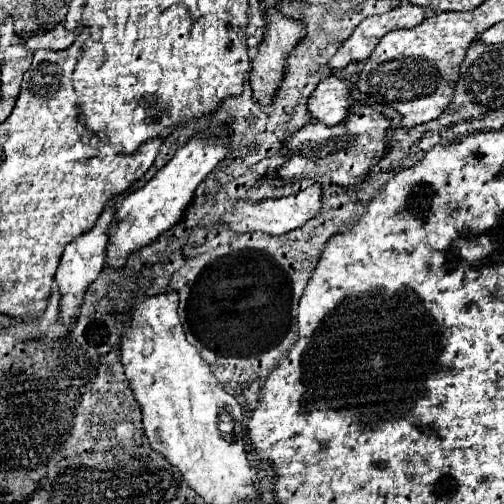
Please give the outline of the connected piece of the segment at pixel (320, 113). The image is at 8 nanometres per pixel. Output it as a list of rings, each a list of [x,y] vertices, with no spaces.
[[[327,76],[321,80],[307,100],[307,112],[327,126],[339,124],[347,116],[347,108],[349,88],[347,82],[339,76]]]

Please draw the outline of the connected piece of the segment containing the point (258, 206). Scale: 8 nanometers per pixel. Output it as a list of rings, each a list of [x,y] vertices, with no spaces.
[[[313,184],[297,194],[285,196],[285,198],[267,198],[267,200],[237,200],[233,210],[221,216],[221,224],[225,224],[225,228],[233,230],[233,232],[265,232],[269,236],[279,236],[285,234],[289,230],[299,228],[301,224],[305,224],[307,220],[311,220],[313,216],[317,216],[321,208],[321,186]]]

